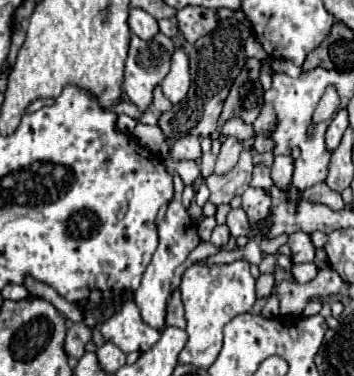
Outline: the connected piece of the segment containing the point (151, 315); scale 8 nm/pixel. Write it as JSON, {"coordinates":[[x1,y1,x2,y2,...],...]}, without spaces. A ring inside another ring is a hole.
{"coordinates":[[173,198,169,208,167,208,165,218,159,224,159,246,157,246,157,250,153,254,151,264,147,266,147,270,143,274,139,290,135,292,135,304,139,306,143,320,151,328,157,328,157,330,165,328,165,304,167,304,167,298,169,298,169,284,171,284,173,272,175,272,177,266,181,266,185,262,189,252,199,242,201,242,201,238,197,234,197,224,187,214,187,208,183,206,183,202,179,198]]}

